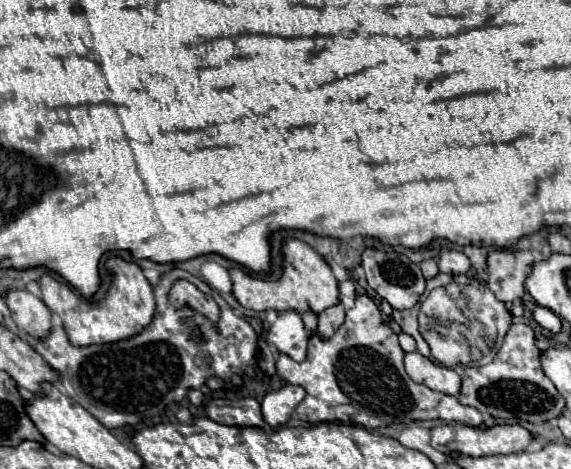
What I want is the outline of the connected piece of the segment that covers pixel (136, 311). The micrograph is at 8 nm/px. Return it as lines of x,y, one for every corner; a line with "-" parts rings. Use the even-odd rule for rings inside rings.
111,256
105,262
107,270
111,272
113,280
103,300
87,302
85,298
77,296
63,280
55,280
53,276
45,274
39,278
39,288
43,294
43,302
47,308
61,316
67,336
73,346
89,346
89,344
105,344
115,340
125,340
141,332
153,318
155,312
155,298
153,288
143,276
143,270
135,262
127,262
121,256

